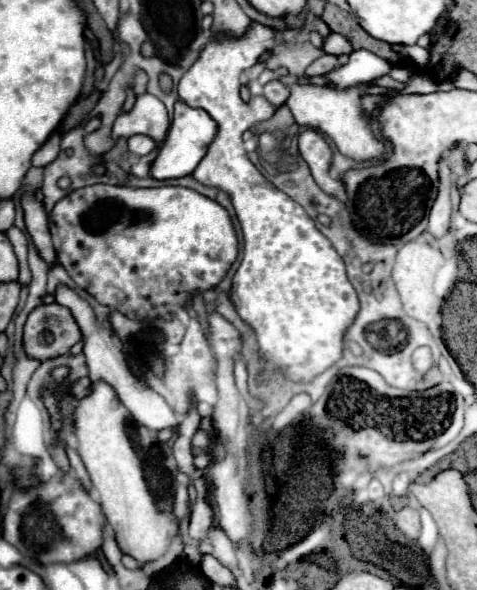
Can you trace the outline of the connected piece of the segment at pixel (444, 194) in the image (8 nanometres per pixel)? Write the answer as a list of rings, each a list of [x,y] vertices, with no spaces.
[[[441,159],[439,163],[439,191],[435,197],[435,203],[431,207],[429,215],[429,227],[427,231],[435,237],[441,237],[449,229],[449,217],[451,217],[451,173],[447,167],[447,161]]]

